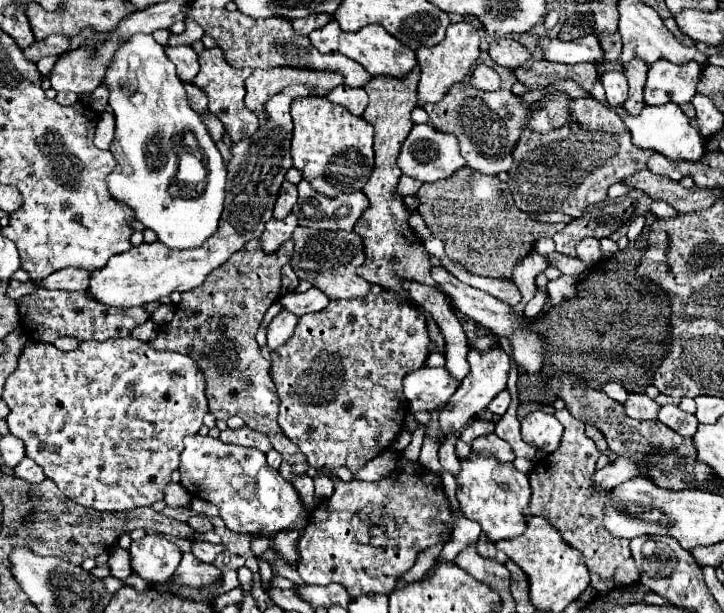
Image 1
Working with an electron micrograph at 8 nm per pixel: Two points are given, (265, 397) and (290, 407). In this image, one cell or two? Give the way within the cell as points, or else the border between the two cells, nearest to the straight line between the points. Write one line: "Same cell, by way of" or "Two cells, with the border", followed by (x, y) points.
Two cells, with the border (270, 361), (270, 376), (275, 384), (280, 401), (277, 421), (283, 433), (299, 446), (310, 466)

